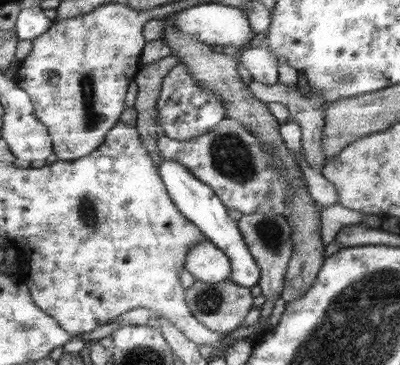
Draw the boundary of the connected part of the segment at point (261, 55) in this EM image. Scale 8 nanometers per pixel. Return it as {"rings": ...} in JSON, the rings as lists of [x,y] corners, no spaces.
{"rings":[[[261,42],[241,52],[243,64],[253,81],[274,85],[278,82],[278,58]]]}

